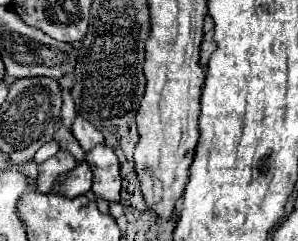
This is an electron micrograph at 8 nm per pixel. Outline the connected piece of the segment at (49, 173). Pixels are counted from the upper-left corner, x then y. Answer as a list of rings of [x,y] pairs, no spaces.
[[[59,150],[55,156],[45,160],[43,164],[39,164],[39,182],[37,182],[39,192],[49,192],[55,178],[59,174],[63,174],[65,170],[71,170],[75,164],[77,162],[73,160],[73,156],[69,152],[63,152],[63,150]]]

